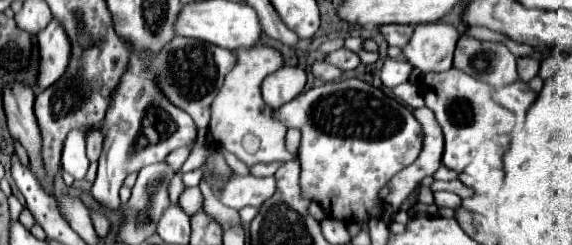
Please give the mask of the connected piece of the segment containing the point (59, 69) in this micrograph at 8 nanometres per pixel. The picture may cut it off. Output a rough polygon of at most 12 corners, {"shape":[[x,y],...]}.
{"shape":[[58,19],[38,35],[38,87],[54,85],[70,65],[70,39]]}

